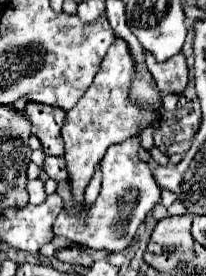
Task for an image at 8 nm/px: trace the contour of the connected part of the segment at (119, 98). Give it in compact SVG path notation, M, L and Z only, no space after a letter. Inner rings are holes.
M116 38L100 64L98 76L88 88L88 94L84 94L78 100L78 104L66 112L66 120L62 126L62 138L66 142L64 158L70 174L72 192L80 200L84 198L88 180L92 178L98 162L104 158L108 146L138 136L144 128L148 128L154 122L152 110L140 108L128 98L128 90L134 80L134 74L136 74L136 62L130 54L130 48L122 38Z

